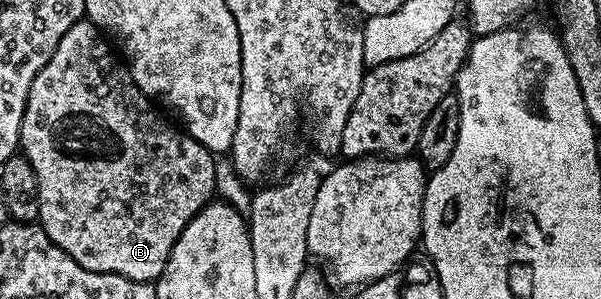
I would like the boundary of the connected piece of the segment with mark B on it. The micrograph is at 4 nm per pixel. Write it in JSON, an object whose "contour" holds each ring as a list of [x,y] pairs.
{"contour":[[[81,19],[62,35],[58,47],[54,47],[54,55],[34,75],[34,83],[30,83],[30,95],[26,101],[26,111],[22,117],[22,131],[20,132],[19,152],[34,167],[34,175],[38,179],[38,199],[40,200],[39,225],[50,235],[50,239],[70,259],[77,261],[82,267],[86,267],[95,273],[113,273],[122,275],[131,281],[143,281],[154,283],[162,275],[162,271],[168,265],[170,251],[174,251],[174,243],[178,243],[178,235],[186,231],[190,219],[198,215],[213,200],[212,192],[216,189],[216,161],[217,158],[202,143],[198,143],[183,128],[167,125],[159,117],[157,106],[134,83],[134,79],[128,73],[128,66],[114,52],[113,46],[106,40],[105,34],[90,20]]]}

